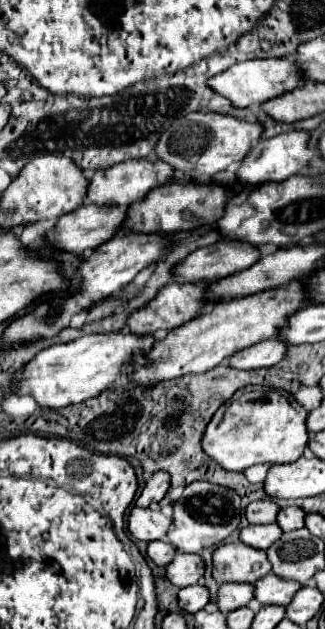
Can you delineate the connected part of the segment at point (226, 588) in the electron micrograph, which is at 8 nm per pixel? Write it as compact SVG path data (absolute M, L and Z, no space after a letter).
M223 583L219 587L217 607L219 607L219 611L229 613L239 607L245 607L251 599L253 599L253 585L251 583Z

